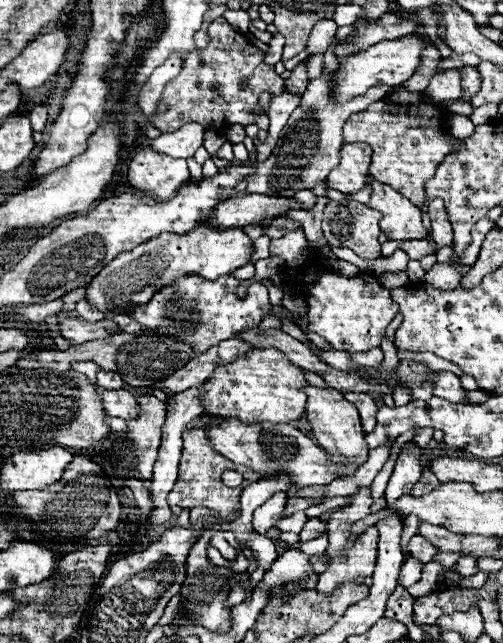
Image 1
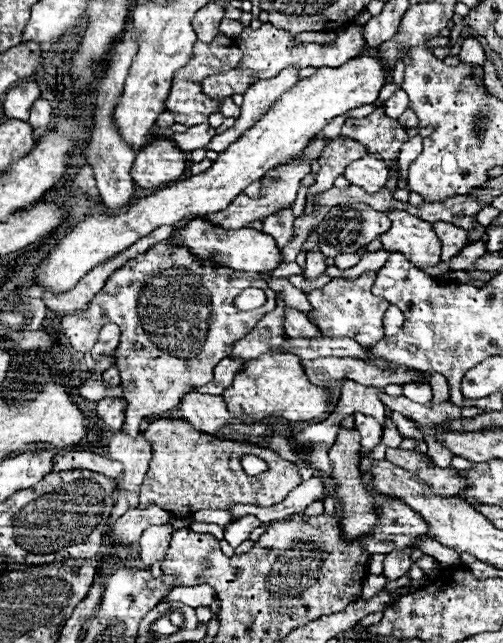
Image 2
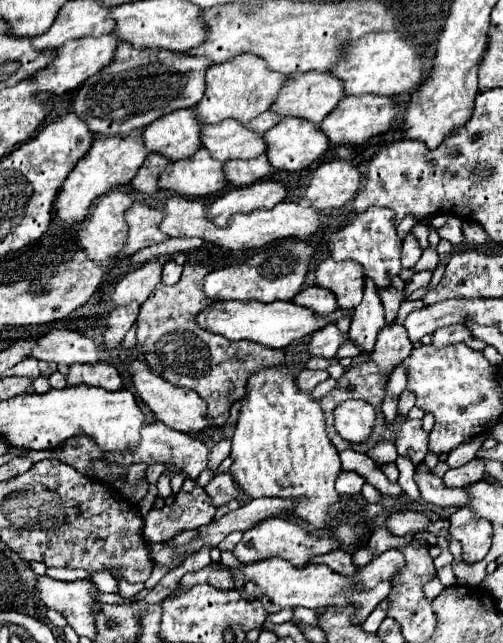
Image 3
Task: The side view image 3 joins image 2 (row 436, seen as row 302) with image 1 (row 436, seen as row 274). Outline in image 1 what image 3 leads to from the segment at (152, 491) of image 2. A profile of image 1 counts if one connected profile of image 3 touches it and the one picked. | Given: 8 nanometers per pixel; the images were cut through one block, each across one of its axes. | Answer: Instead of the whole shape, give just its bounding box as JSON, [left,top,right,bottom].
[168,428,260,522]

